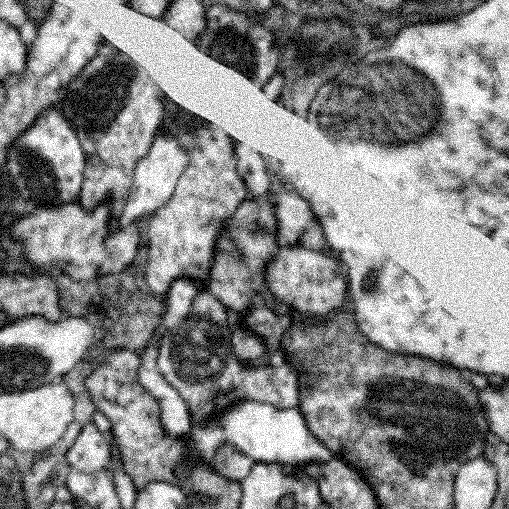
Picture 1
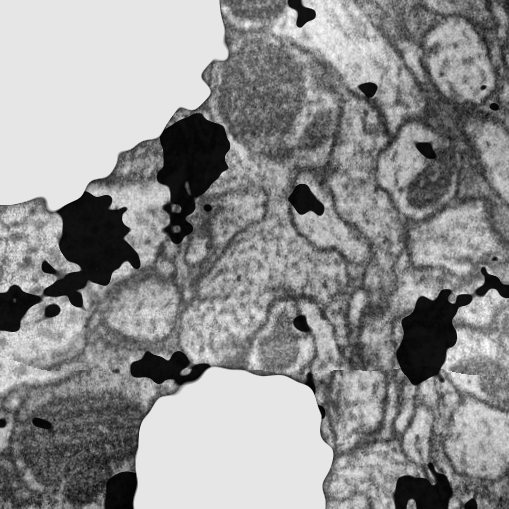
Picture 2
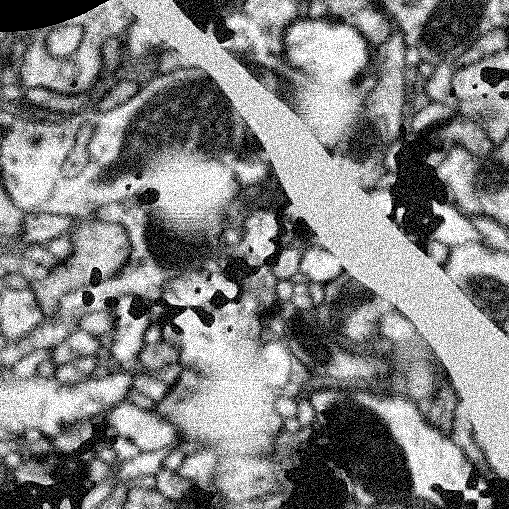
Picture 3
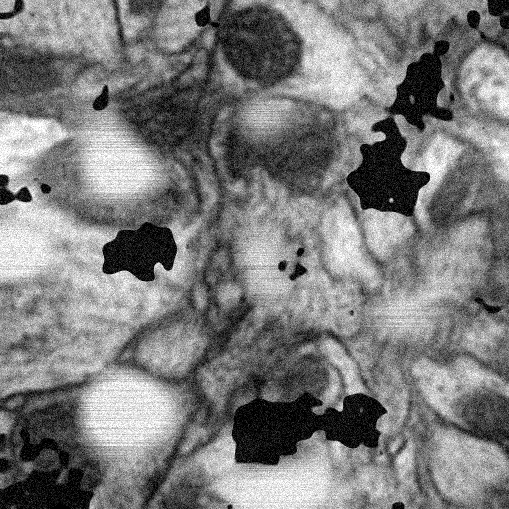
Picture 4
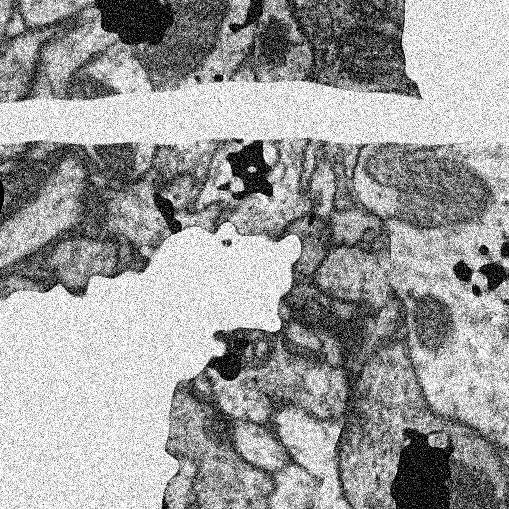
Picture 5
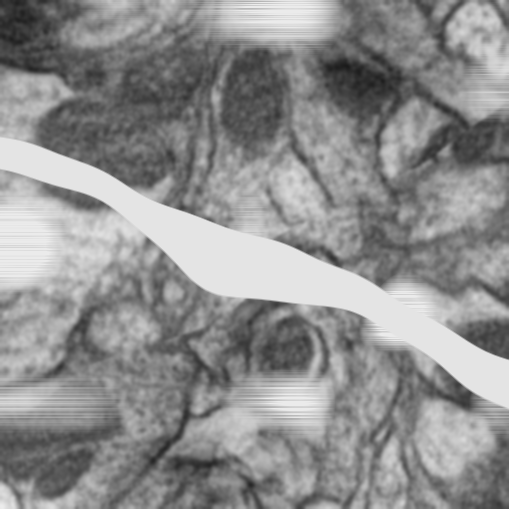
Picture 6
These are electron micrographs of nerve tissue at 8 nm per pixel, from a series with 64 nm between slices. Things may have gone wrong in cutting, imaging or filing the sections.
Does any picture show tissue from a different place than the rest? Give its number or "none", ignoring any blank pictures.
3

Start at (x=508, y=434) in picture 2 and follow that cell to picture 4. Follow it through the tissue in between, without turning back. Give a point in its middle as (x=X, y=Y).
(x=464, y=469)

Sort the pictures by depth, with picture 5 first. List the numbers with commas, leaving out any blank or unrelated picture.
5, 1, 6, 4, 2

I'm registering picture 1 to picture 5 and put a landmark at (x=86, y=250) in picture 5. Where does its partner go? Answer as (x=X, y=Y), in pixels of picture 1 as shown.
(x=30, y=278)

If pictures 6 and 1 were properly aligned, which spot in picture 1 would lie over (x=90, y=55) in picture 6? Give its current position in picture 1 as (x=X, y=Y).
(x=378, y=8)

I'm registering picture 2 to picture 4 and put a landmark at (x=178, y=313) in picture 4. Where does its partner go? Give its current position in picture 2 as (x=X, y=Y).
(x=148, y=262)

